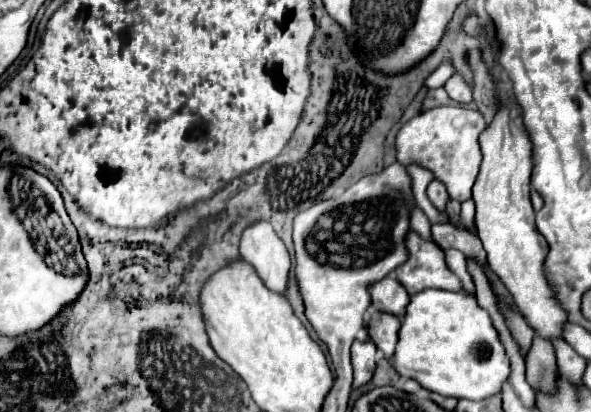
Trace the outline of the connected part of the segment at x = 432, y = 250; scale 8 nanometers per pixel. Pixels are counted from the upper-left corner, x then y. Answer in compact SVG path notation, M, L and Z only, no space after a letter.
M410 232L406 238L410 246L410 262L402 264L396 270L398 280L408 290L408 294L418 294L426 288L442 288L460 292L460 278L450 272L444 262L444 252L438 244L422 240L416 232Z

